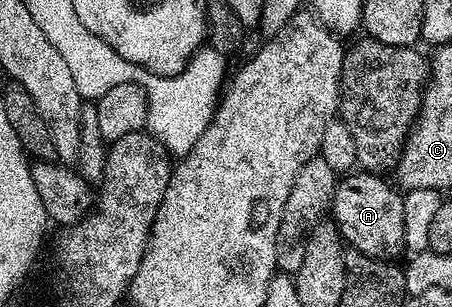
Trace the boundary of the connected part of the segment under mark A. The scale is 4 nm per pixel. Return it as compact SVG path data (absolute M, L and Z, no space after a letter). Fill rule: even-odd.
M353 171L342 176L337 186L333 188L331 221L341 232L341 240L348 248L357 249L368 257L397 259L405 249L403 231L405 199L392 184L389 186L385 179L384 176L368 171Z

